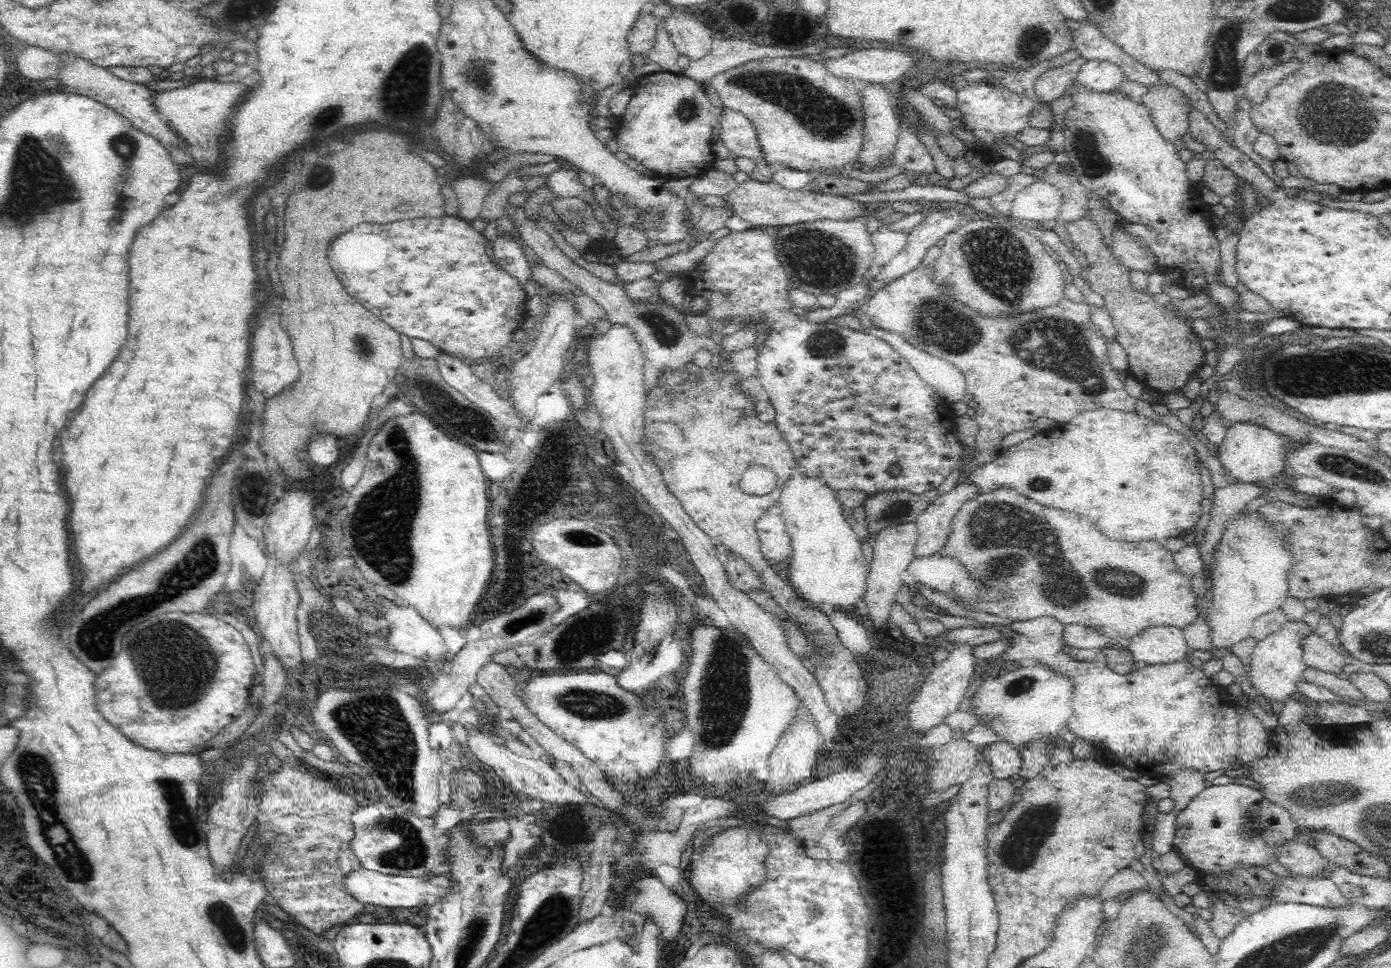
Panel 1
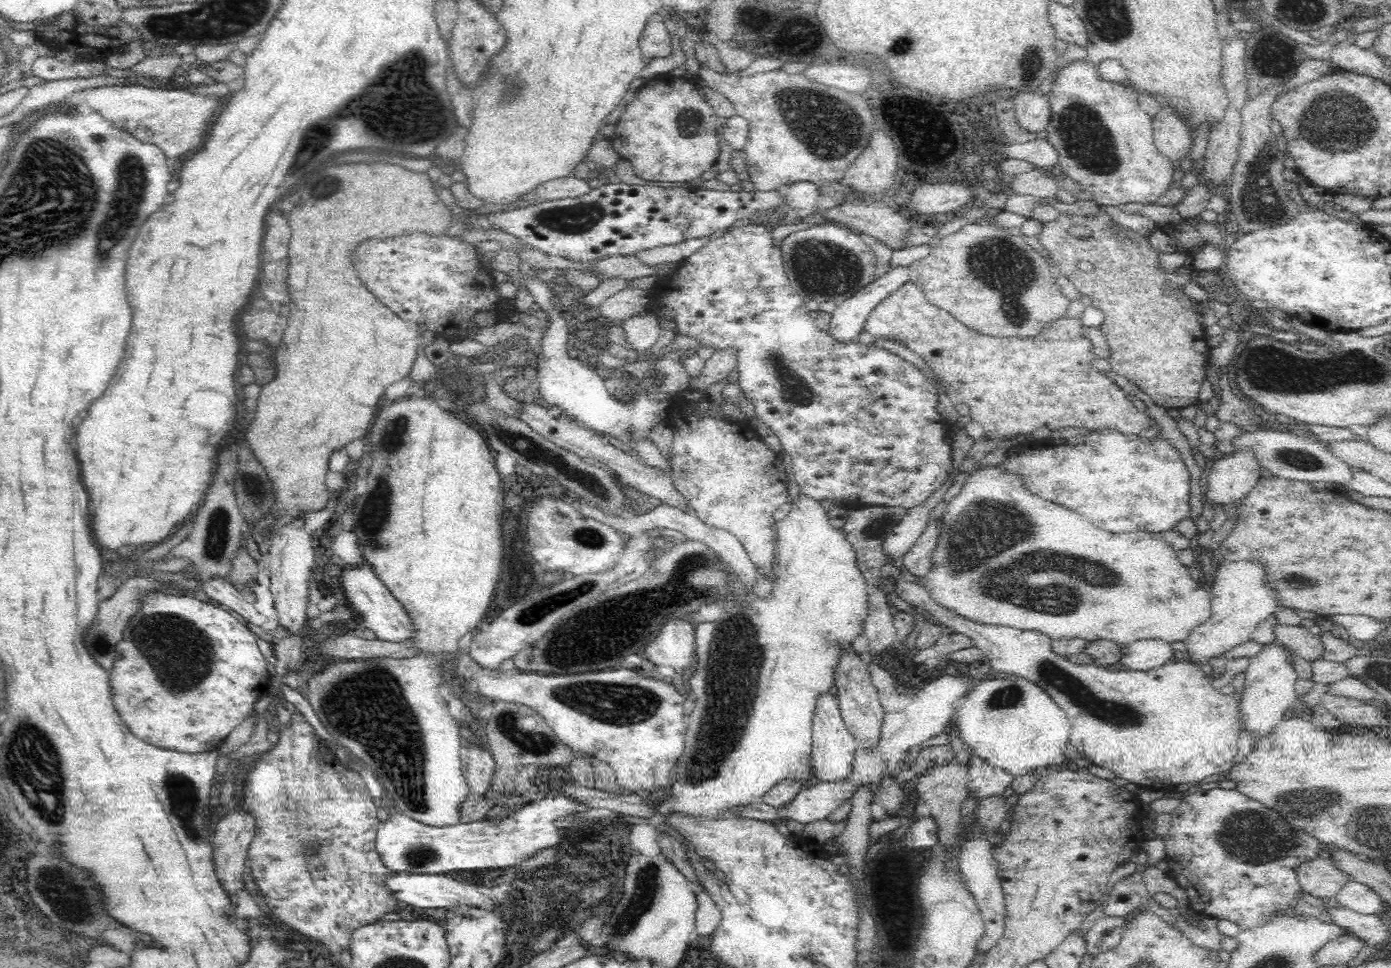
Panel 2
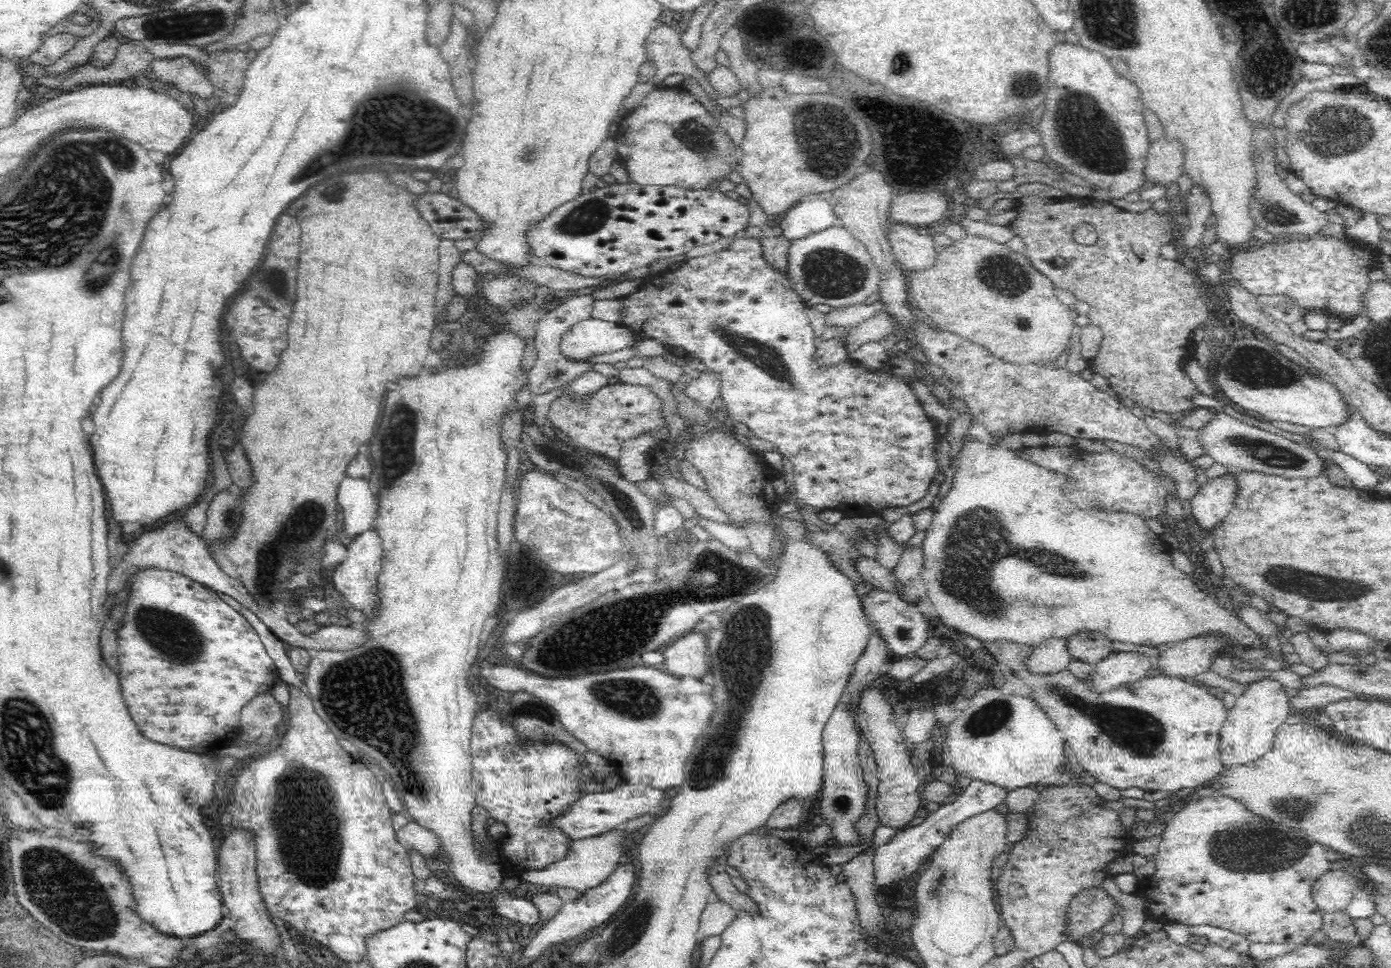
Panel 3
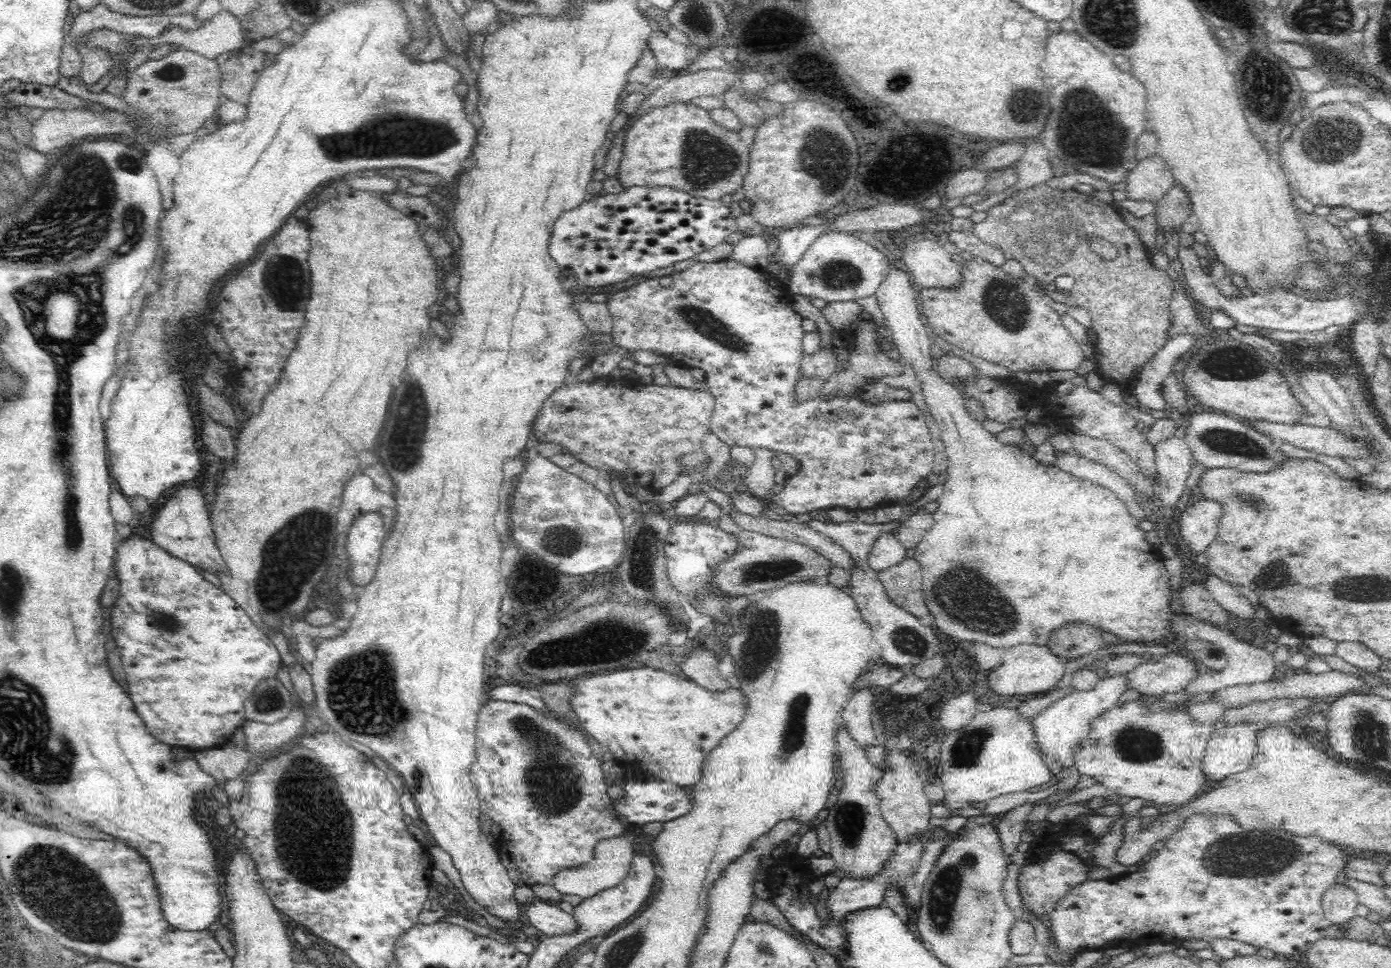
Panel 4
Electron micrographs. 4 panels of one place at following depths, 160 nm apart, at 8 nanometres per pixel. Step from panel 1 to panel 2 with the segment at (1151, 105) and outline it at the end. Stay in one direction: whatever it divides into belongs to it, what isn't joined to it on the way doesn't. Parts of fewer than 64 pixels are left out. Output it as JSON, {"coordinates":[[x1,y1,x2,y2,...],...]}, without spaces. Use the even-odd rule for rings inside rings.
{"coordinates":[[1170,106,1162,108,1153,116,1153,135,1160,152,1178,164,1188,155,1192,136,1186,124,1172,112]]}

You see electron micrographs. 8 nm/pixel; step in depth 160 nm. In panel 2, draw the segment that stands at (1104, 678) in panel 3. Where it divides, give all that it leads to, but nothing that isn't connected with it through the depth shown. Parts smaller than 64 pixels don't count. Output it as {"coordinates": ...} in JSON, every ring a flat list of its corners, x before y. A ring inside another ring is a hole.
{"coordinates":[[1140,639,1122,647,1120,666,1147,671,1169,663,1174,656,1172,643,1160,639]]}

